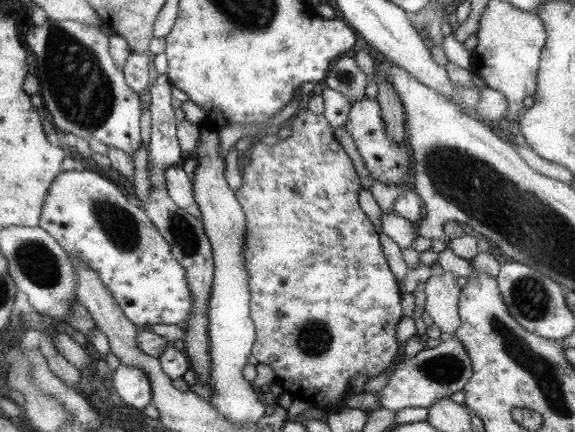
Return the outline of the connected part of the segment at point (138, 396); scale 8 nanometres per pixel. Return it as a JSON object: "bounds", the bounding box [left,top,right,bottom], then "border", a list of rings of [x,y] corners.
{"bounds":[111,364,151,410],"border":[[[119,364],[111,376],[111,387],[114,394],[123,404],[143,410],[151,402],[151,388],[145,372],[137,366]]]}

